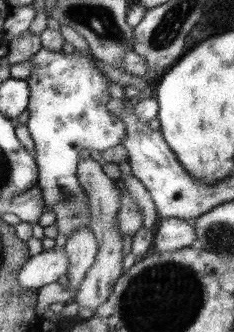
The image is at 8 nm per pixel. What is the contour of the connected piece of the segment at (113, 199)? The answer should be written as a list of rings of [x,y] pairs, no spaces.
[[[93,158],[78,160],[77,165],[78,182],[88,194],[88,204],[90,204],[90,225],[89,229],[98,240],[98,253],[96,253],[96,262],[86,271],[84,281],[80,283],[73,300],[80,305],[79,309],[90,308],[95,310],[98,306],[104,304],[110,294],[113,292],[116,280],[120,278],[123,270],[122,241],[123,238],[118,235],[118,210],[120,210],[120,192],[114,185],[114,180],[103,171],[102,161],[96,161]]]

